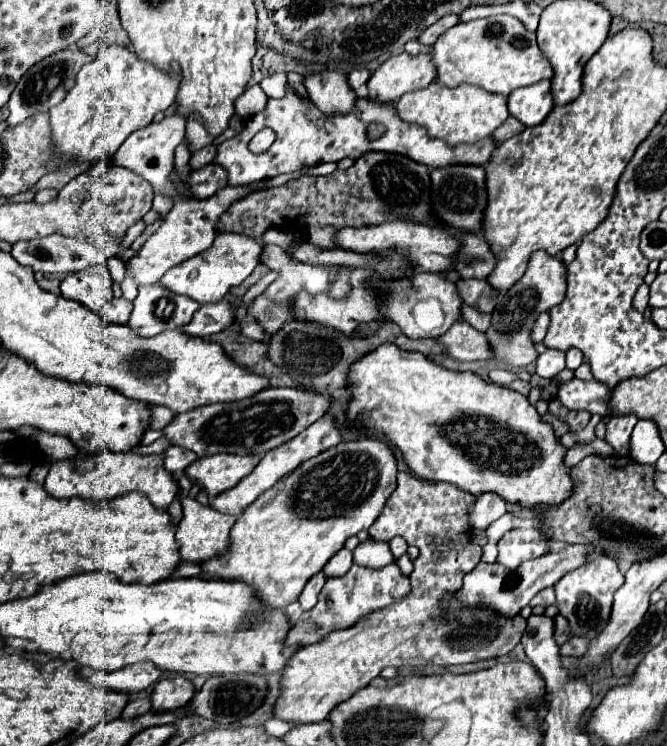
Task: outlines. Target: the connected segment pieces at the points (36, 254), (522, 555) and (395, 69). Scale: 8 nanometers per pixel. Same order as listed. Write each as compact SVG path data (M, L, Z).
M52 234L46 238L16 242L12 245L11 255L23 266L30 266L40 272L68 272L68 274L72 274L72 272L86 270L96 264L104 264L108 258L118 256L118 252L120 252L120 240L108 240L106 246L98 248L94 244L88 244L86 240L80 240L80 238Z
M536 528L510 530L498 540L498 562L506 568L516 568L524 560L538 558L546 552L546 538Z
M406 52L390 56L366 82L368 98L376 102L396 102L402 94L426 88L436 78L430 54L410 56Z

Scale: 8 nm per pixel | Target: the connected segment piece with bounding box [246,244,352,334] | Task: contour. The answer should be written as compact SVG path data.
M264 246L262 252L262 262L268 268L278 270L278 278L266 288L266 292L262 292L260 296L256 296L252 300L252 304L246 308L248 316L254 318L266 334L274 334L286 320L290 320L294 316L294 298L306 288L308 294L320 294L326 292L330 294L330 298L346 298L346 294L350 294L350 274L352 270L348 266L312 266L312 264L304 264L304 262L296 262L292 260L280 246Z

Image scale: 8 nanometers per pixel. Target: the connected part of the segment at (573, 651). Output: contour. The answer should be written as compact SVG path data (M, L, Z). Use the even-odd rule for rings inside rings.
M570 636L568 642L564 642L560 646L560 652L564 656L580 656L580 654L586 652L586 644L588 644L586 638L582 638L582 636Z

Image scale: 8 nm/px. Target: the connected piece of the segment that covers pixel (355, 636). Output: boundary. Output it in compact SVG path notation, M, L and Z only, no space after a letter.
M398 472L394 494L386 500L382 514L368 532L370 538L382 542L402 536L409 545L420 548L414 572L410 574L410 594L400 604L378 610L348 630L328 634L320 644L296 650L282 668L280 696L272 708L274 718L292 724L320 722L336 704L368 686L386 666L468 664L504 656L520 642L526 628L522 616L504 618L484 608L450 608L454 604L452 594L462 586L464 574L480 562L482 554L482 548L472 544L468 536L468 506L474 500L476 496L448 482L426 482L408 472Z

